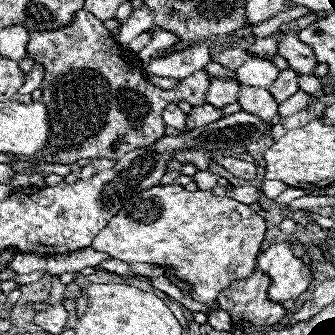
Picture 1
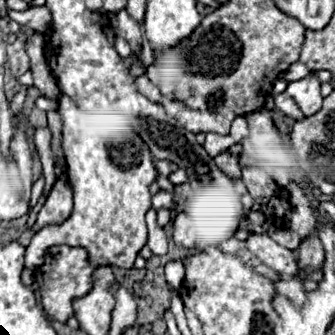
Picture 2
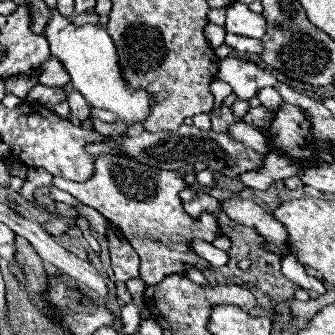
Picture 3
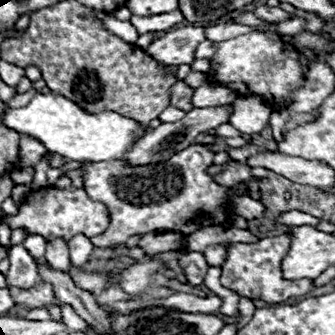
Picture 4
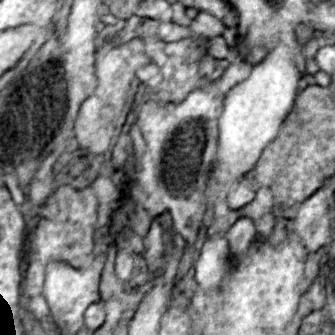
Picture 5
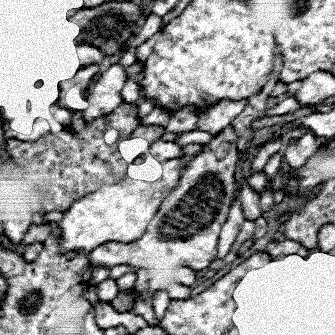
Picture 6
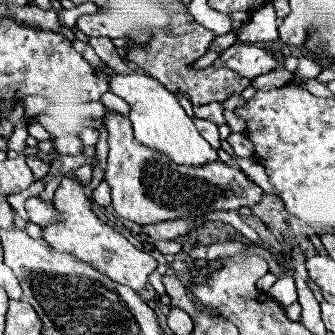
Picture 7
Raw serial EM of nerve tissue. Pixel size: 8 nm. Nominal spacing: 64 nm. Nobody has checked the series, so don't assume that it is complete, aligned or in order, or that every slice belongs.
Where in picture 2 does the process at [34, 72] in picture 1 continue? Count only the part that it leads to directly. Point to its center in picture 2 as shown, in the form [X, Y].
[206, 0]

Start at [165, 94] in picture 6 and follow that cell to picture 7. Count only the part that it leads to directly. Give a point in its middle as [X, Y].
[326, 162]

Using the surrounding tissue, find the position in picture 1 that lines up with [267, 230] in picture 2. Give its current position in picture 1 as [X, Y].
[275, 97]

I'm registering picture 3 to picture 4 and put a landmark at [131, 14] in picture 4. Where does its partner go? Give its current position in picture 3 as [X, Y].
[227, 18]

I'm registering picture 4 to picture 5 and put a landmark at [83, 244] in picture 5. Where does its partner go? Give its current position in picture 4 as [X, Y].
[263, 249]

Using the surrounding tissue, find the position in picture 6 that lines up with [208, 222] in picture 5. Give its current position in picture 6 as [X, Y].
[206, 145]

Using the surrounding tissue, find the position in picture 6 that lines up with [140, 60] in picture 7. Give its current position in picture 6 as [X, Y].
[59, 201]

